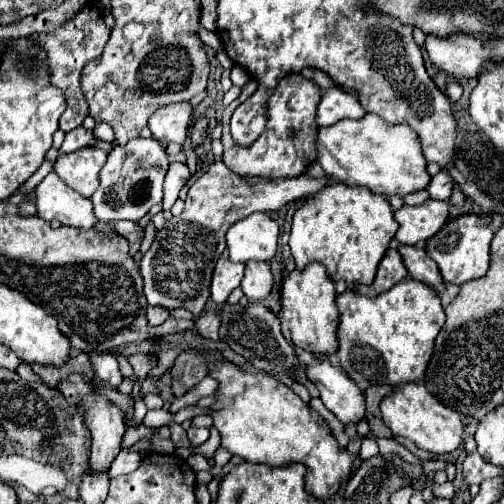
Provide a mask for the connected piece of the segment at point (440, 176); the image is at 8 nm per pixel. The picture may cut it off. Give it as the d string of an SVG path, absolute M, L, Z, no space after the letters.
M438 172L438 174L430 180L430 184L428 184L426 190L430 192L430 198L448 200L450 194L452 194L452 178L450 178L446 172Z

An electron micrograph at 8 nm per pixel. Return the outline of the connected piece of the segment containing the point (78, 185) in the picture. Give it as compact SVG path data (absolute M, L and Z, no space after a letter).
M82 148L72 154L60 154L54 172L78 194L90 198L98 190L98 174L108 154L100 148Z

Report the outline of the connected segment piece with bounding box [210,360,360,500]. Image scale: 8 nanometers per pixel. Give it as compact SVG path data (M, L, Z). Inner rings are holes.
M226 360L218 366L212 366L210 376L220 382L220 398L212 406L212 418L228 452L244 460L270 466L288 462L306 464L306 490L318 500L336 496L344 480L354 474L354 462L360 456L342 450L326 420L314 414L316 410L312 410L288 386L276 382L270 376L244 374Z

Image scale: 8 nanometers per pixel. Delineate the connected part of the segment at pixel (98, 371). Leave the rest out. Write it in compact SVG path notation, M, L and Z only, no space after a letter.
M92 350L90 352L90 364L92 364L92 370L94 370L98 380L118 388L118 384L122 382L122 374L120 374L118 360L116 360L116 356L112 352L96 352L96 350Z

